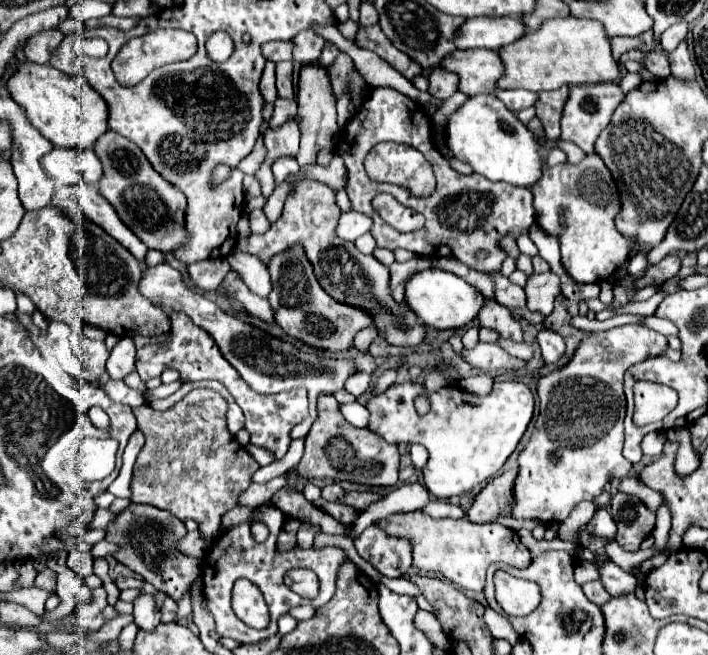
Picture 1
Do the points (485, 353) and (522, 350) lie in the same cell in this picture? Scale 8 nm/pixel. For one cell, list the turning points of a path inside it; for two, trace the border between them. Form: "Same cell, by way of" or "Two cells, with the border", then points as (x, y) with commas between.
Two cells, with the border (498, 342), (501, 345), (501, 348), (505, 350), (505, 352), (508, 352), (511, 356), (514, 356), (515, 358), (526, 361)

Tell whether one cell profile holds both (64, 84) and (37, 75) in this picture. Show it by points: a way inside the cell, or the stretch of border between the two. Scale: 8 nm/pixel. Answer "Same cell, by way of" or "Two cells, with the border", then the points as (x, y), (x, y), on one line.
Same cell, by way of (58, 83), (40, 84)

